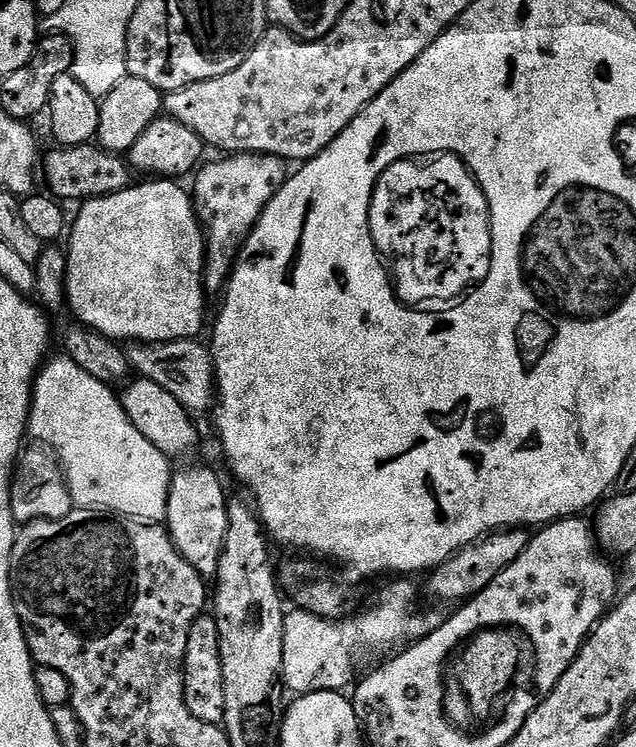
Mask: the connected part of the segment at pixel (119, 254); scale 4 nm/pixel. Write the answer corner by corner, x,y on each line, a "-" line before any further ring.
152,178
148,184
133,183
120,192
115,192
109,196
99,196
93,200
83,201
79,205
80,213
74,216
70,224
70,239
66,244
68,253
68,278
66,287
68,290
67,307
72,308
72,312
77,321
85,328
92,328
96,332
101,332
109,340
117,342
139,342
142,344
161,344
171,340
187,340
199,337
200,327
204,324
204,296
206,289
204,286
204,266
206,263
206,232
200,223
199,216
196,215
196,205
193,197
188,196
179,188
177,181
172,178

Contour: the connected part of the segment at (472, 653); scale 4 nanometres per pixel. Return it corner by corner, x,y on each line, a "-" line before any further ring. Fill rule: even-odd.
490,628
479,632
459,649
455,657
456,665
454,660
450,672
451,675
452,672
456,675
456,680
460,683
460,692
464,695
474,719
489,719
488,721
493,719
492,711
495,710
496,703
498,708
505,699
504,691
511,686
512,679
515,678
516,671
524,660
524,648
526,652
526,644
521,633
506,628

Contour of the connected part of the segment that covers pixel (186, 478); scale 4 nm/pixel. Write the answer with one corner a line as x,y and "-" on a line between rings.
192,464
189,468
182,469
181,472
179,469
172,473
166,521
168,535
171,536
176,549
194,566
194,570
198,570
198,574
205,578
215,577
218,564
222,558
222,550
226,542
226,530
228,529
229,499
229,493
224,493
224,484
220,481
219,474
204,464

